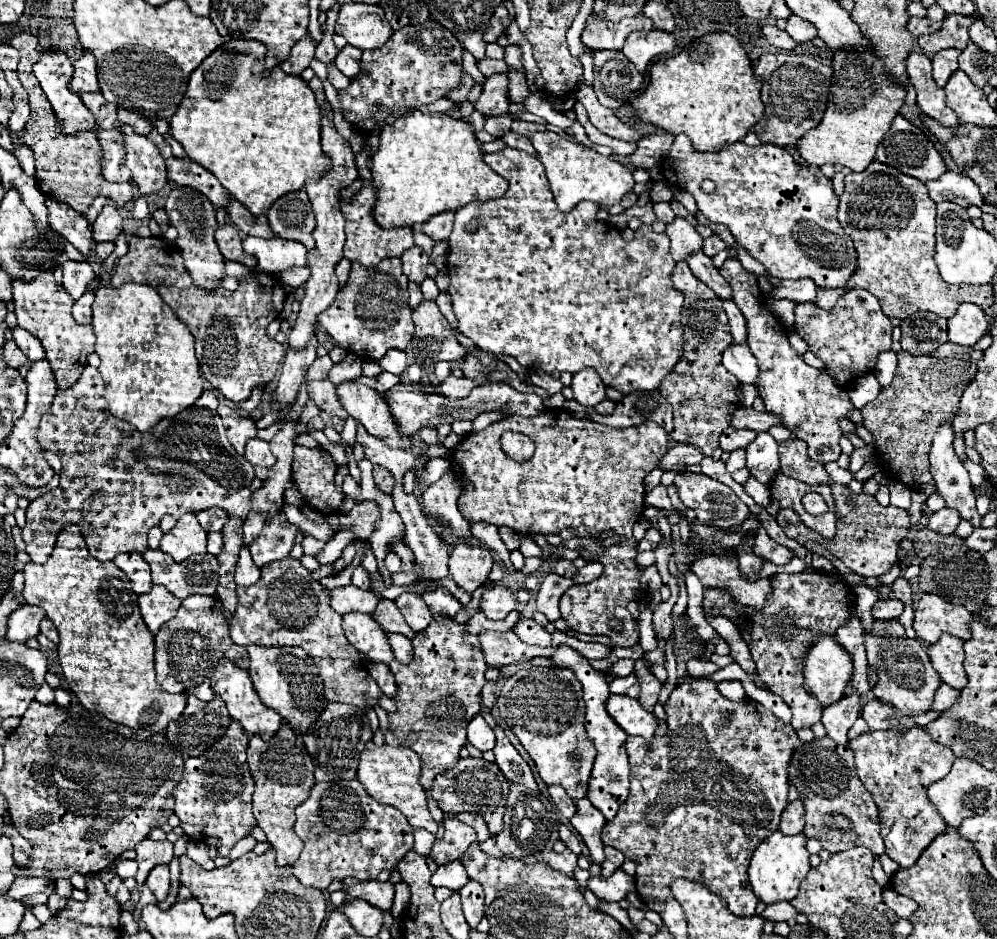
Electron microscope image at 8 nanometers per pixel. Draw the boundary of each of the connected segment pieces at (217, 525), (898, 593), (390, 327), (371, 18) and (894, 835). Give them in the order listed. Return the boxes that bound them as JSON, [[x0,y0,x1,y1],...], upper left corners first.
[[196,507,226,531],[892,577,914,605],[318,257,414,361],[334,3,392,49],[850,727,956,867]]

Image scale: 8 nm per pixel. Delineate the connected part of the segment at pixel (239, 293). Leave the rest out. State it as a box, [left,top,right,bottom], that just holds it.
[110,235,288,403]

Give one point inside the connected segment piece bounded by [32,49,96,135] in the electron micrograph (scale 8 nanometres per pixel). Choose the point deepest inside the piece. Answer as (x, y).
(53, 70)

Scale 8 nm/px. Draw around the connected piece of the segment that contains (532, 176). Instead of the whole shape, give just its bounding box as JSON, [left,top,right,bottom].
[446,147,684,395]

